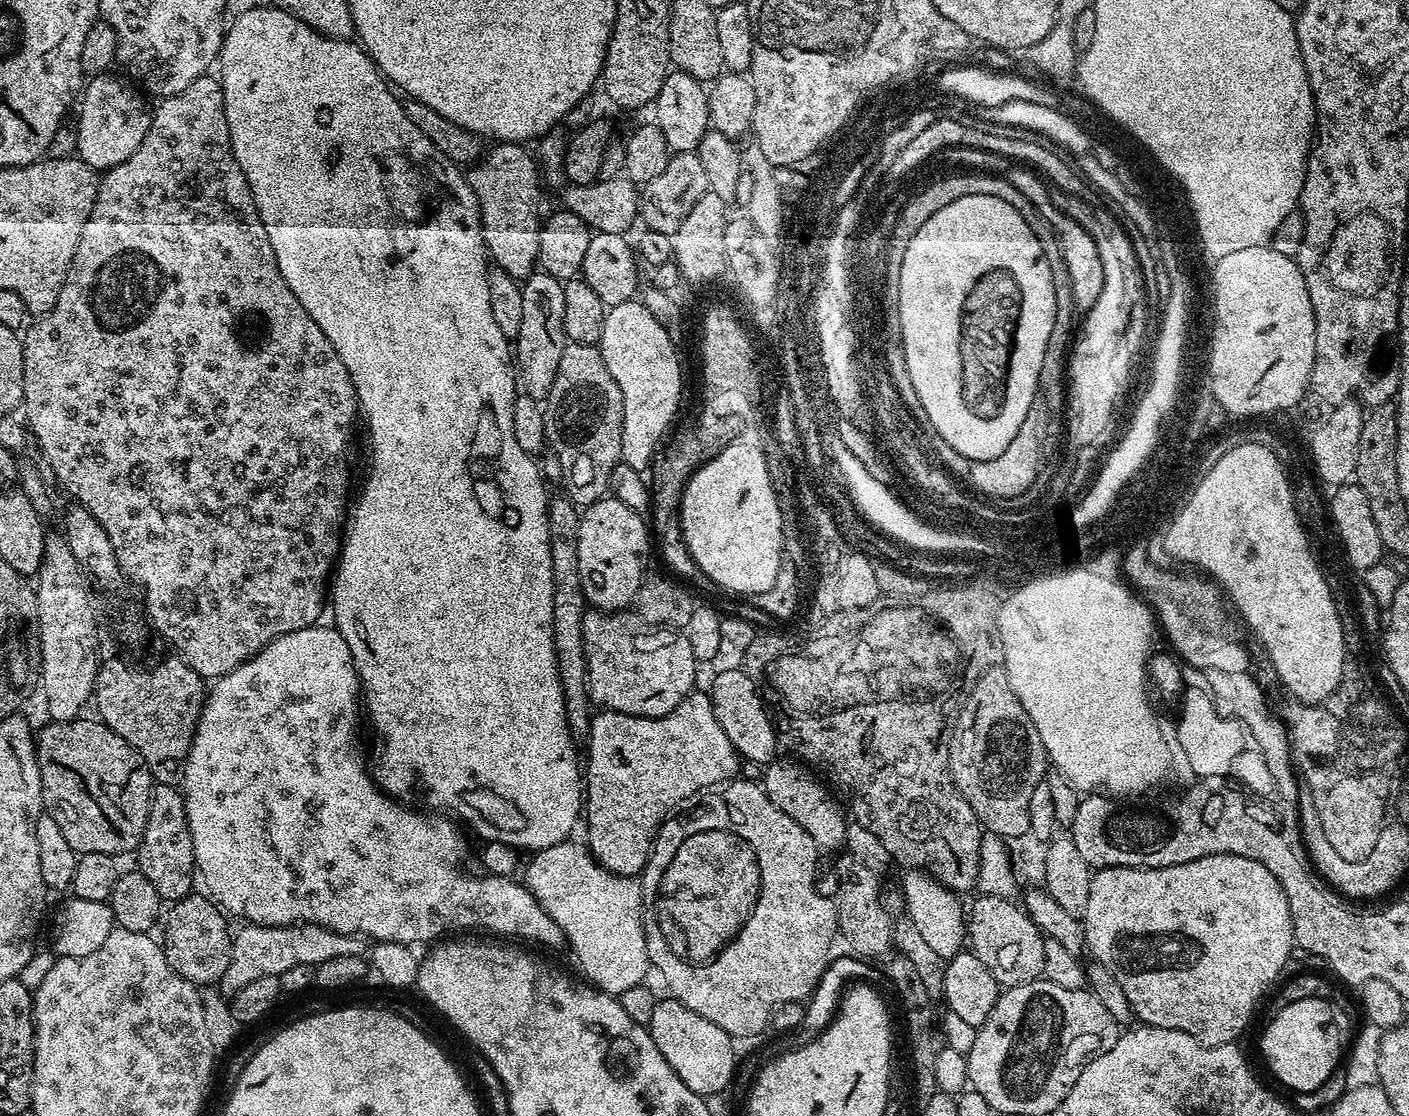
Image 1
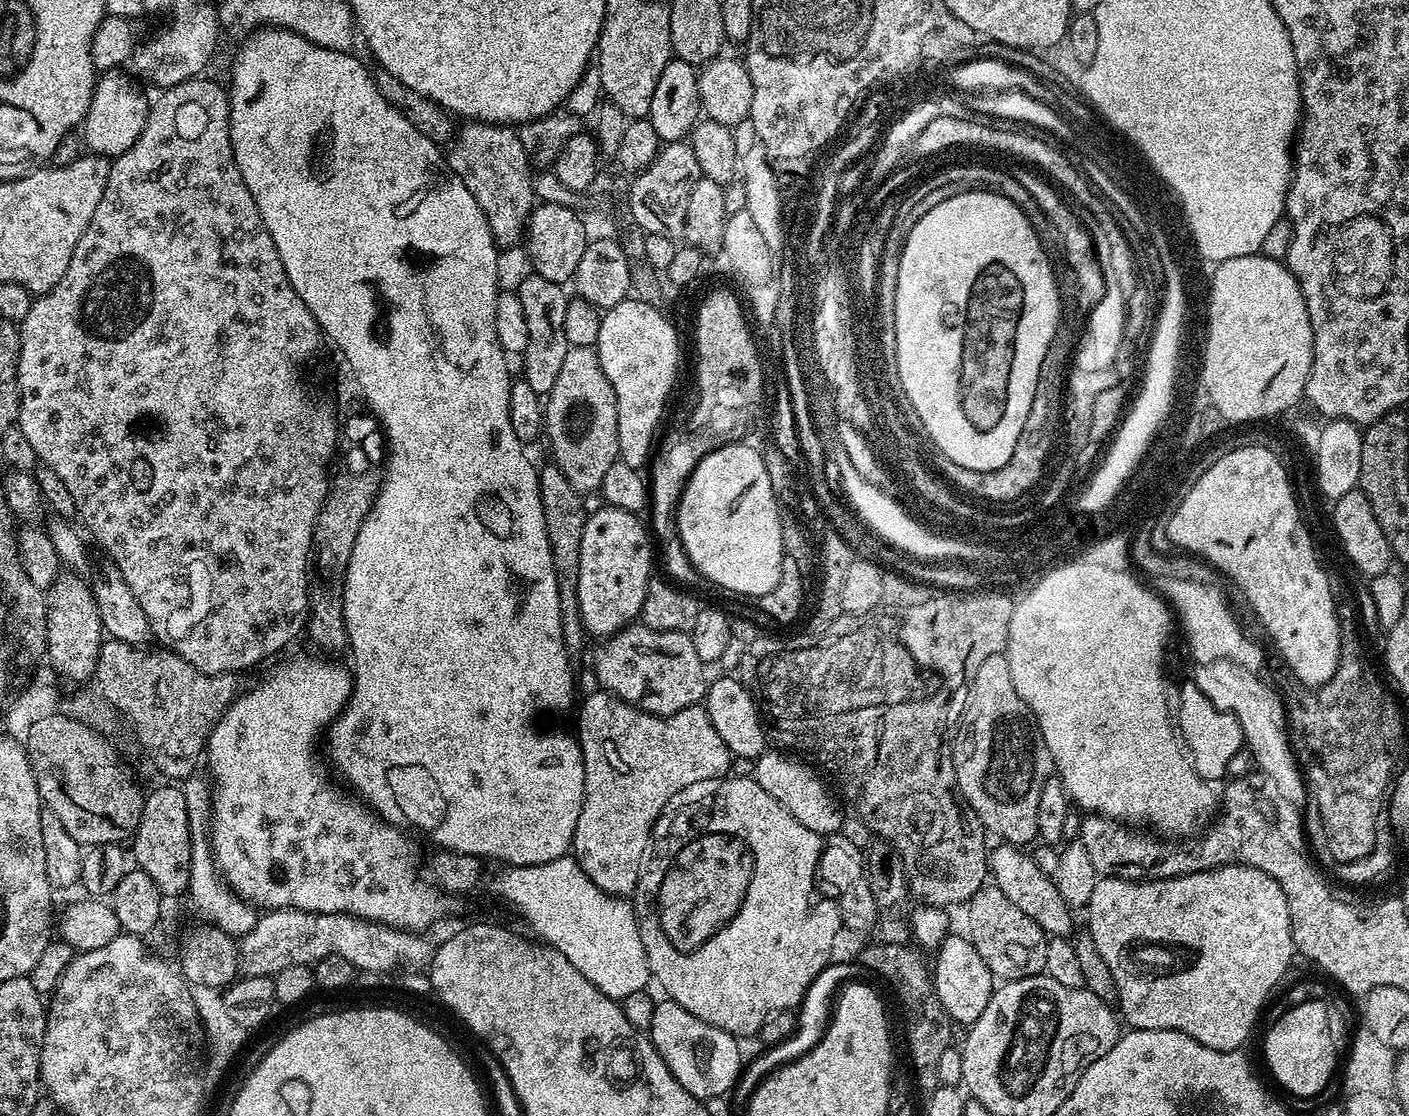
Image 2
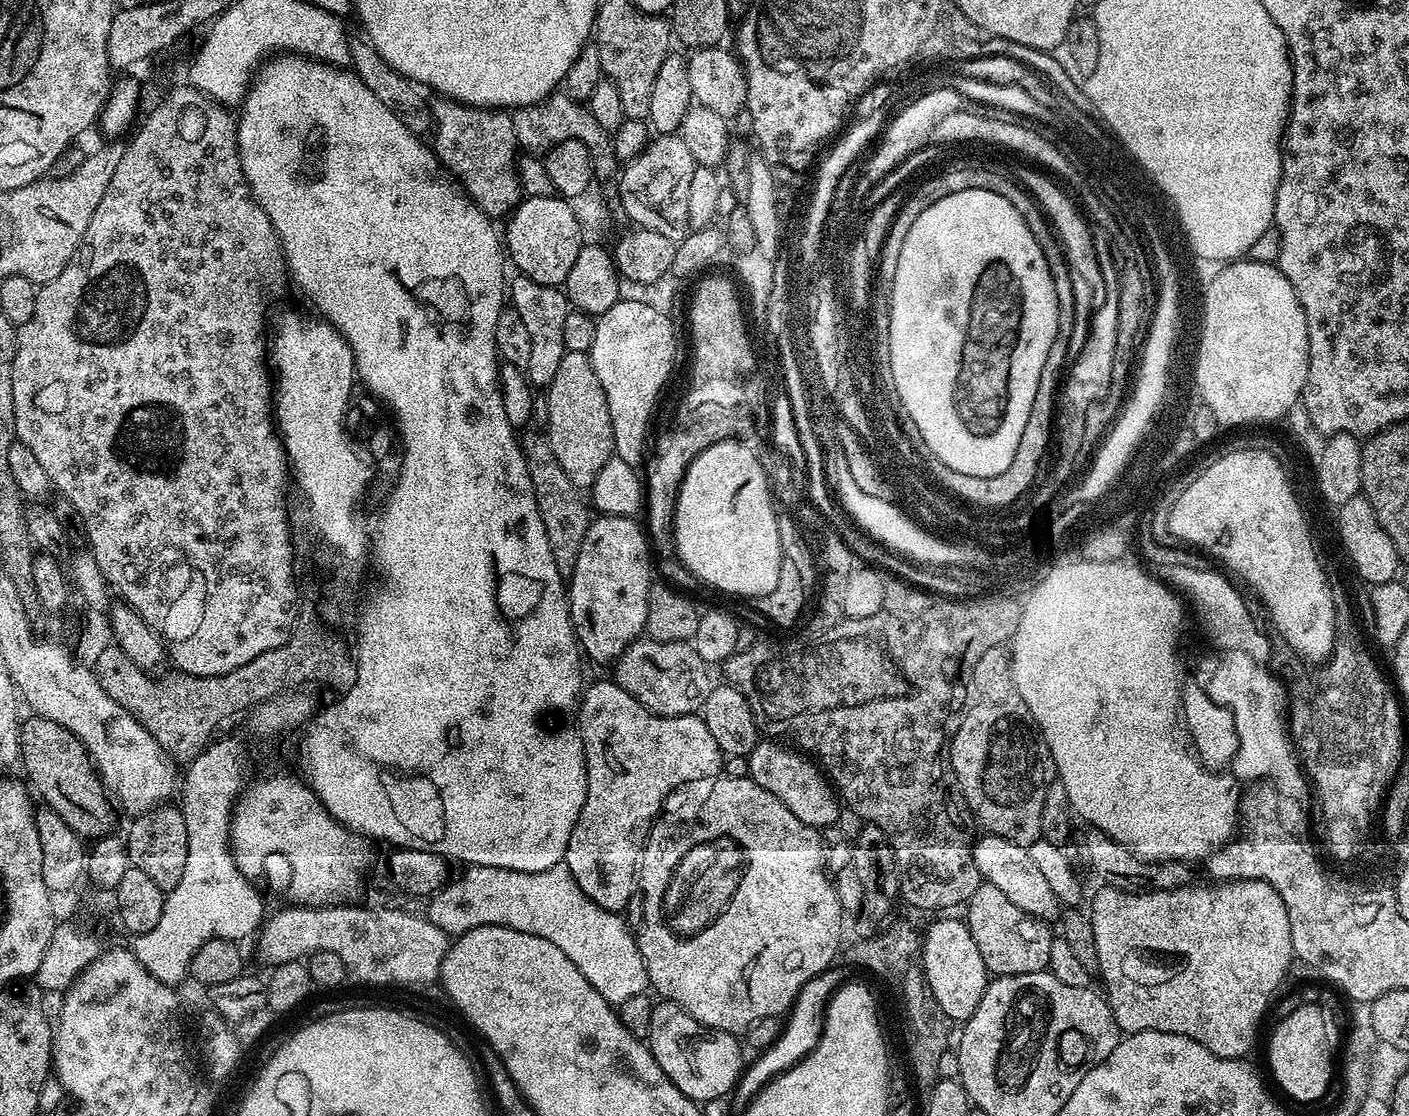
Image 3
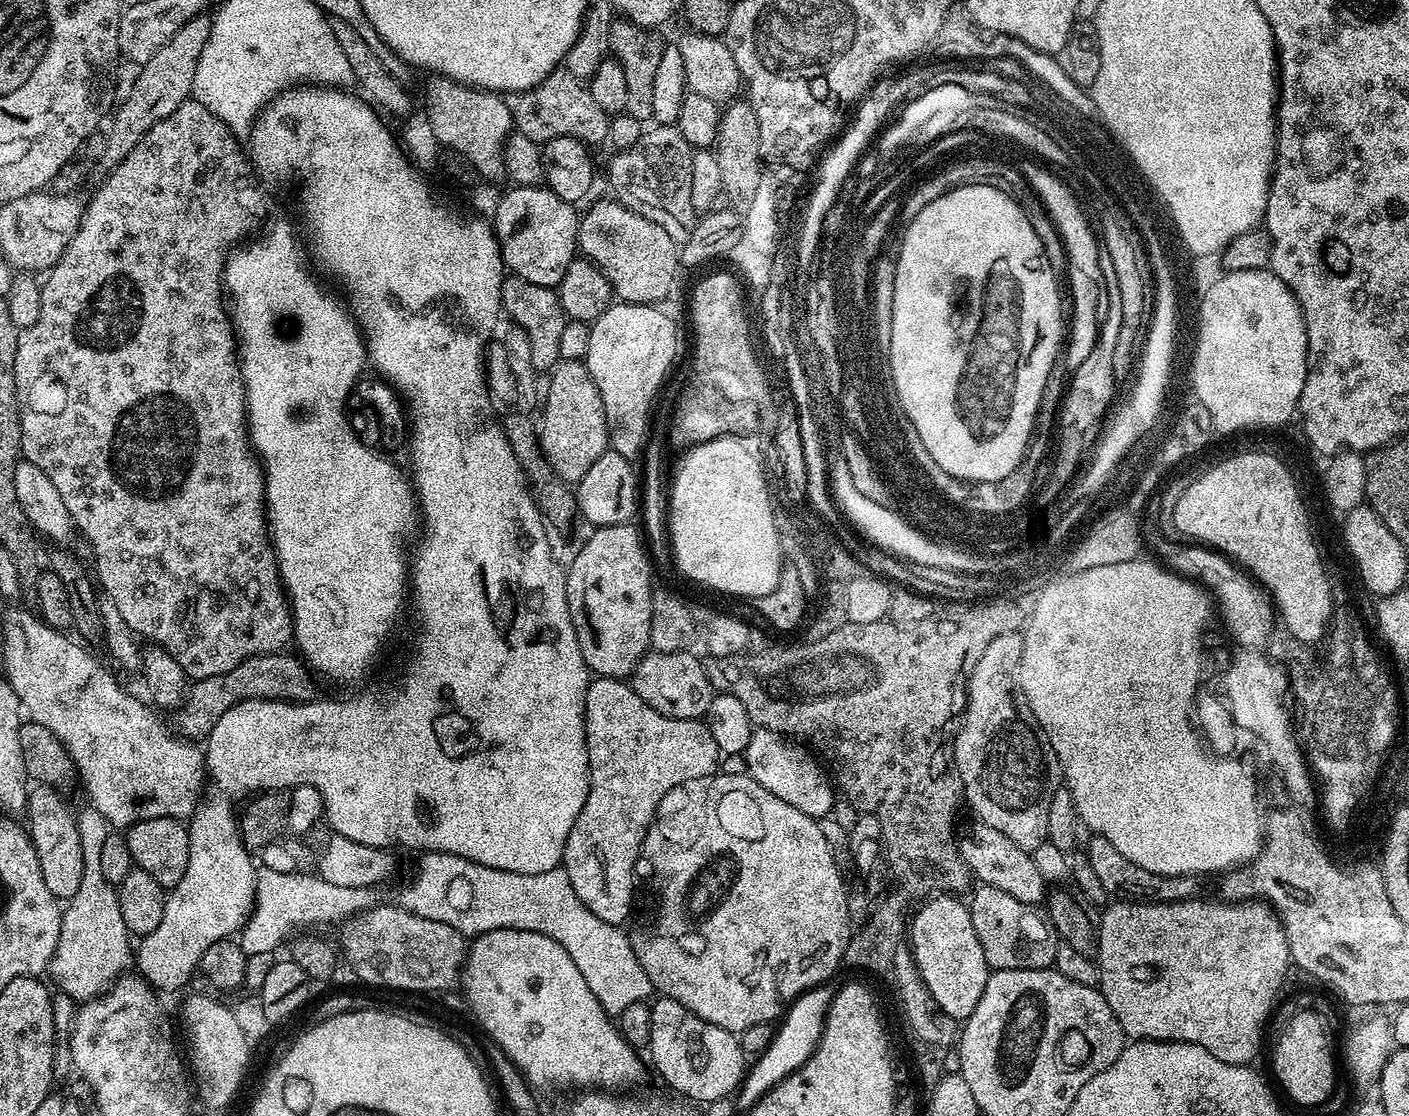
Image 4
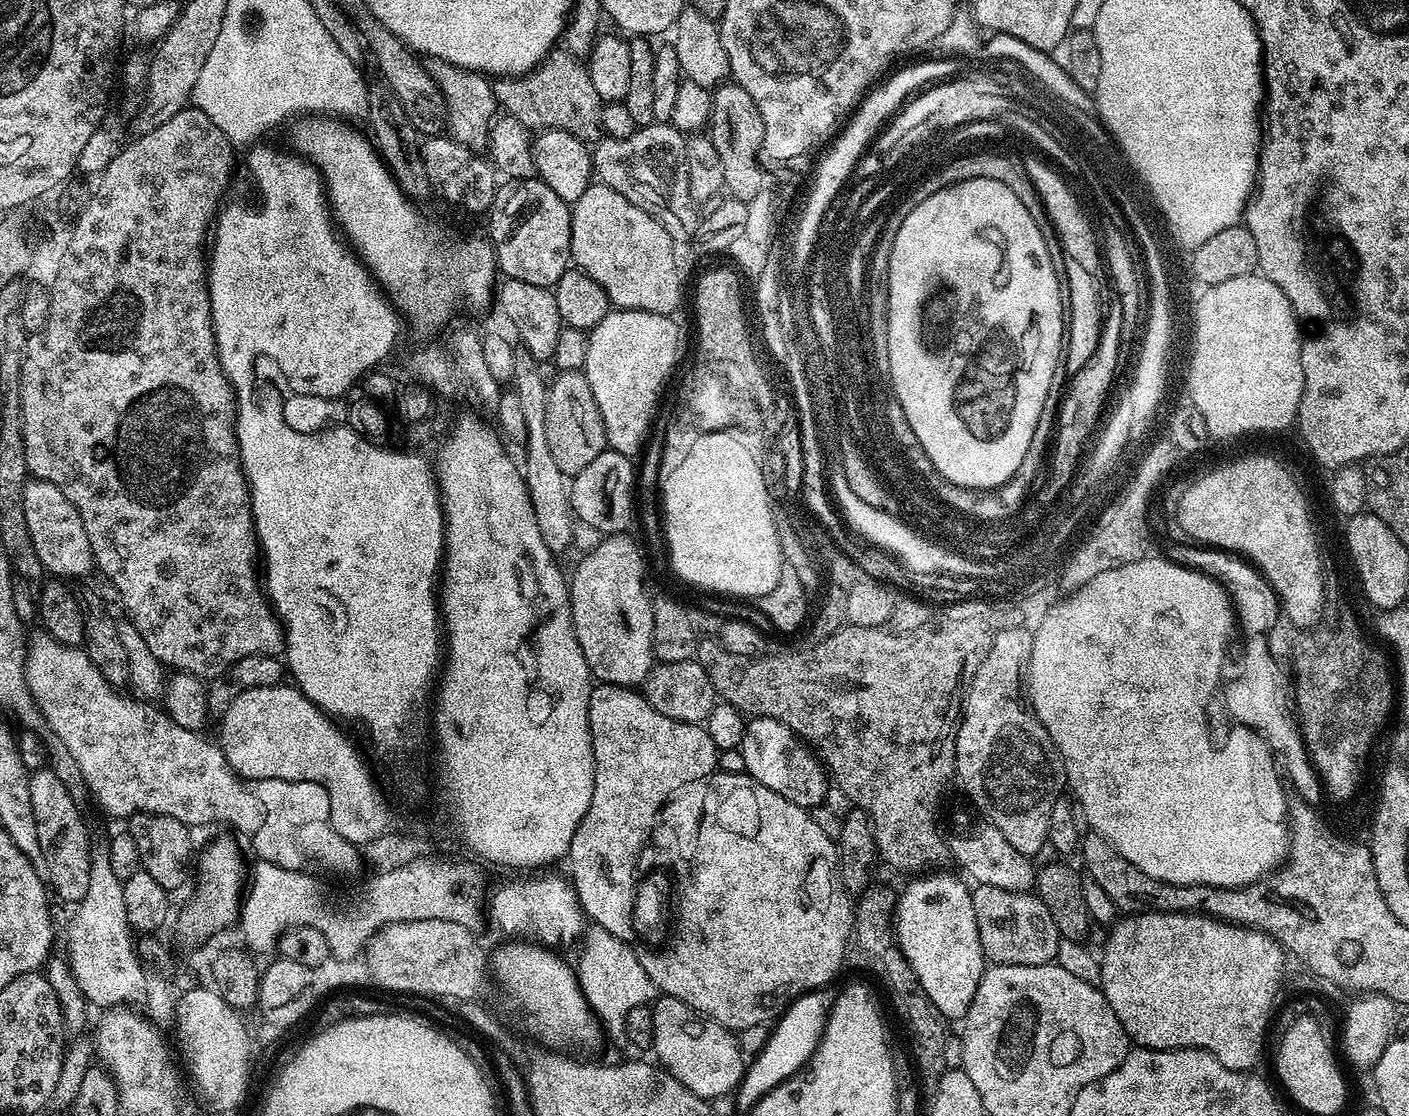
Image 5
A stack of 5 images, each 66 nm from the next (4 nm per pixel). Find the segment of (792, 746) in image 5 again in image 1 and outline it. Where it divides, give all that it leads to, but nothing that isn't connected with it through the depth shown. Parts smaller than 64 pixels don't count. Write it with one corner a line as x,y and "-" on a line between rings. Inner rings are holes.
792,758
780,759
773,759
763,769
762,787
770,802
774,802
778,810
790,814
790,818
794,818
794,822
798,822
798,826
802,826
802,830
810,834
817,849
836,848
839,844
841,847
848,839
849,821
846,819
845,809
836,808
835,802
832,801
833,793
803,763

